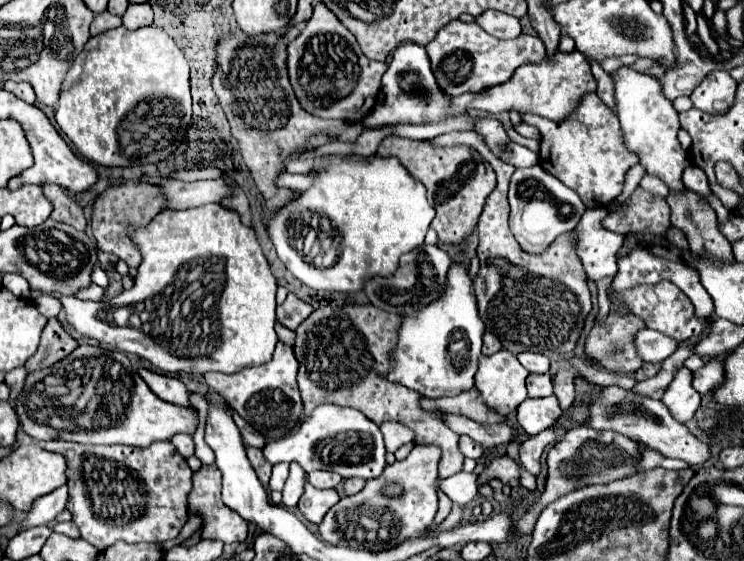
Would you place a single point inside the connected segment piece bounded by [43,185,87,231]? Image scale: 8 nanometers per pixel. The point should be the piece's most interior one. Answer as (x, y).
(64, 210)

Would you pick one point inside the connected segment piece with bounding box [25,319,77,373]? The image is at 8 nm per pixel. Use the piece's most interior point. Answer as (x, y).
(55, 344)

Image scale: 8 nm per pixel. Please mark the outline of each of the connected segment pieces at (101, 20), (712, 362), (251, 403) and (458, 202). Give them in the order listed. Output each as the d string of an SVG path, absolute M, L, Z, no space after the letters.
M103 11L103 13L95 15L95 19L93 19L93 23L91 23L91 35L93 35L93 37L95 37L95 35L101 35L101 33L105 33L105 31L109 31L109 29L119 27L119 25L121 25L121 17L115 17L115 15Z
M709 359L697 373L693 373L693 387L703 395L721 387L725 381L725 365L721 359Z
M277 343L273 359L259 367L247 367L239 373L207 373L205 381L211 389L221 393L227 403L249 423L253 425L267 441L281 439L291 435L301 421L303 401L297 387L297 373L299 361L295 359L293 347L285 343Z
M385 137L375 157L397 157L401 165L427 187L429 203L437 215L431 221L431 229L437 231L441 243L463 243L471 237L479 223L487 195L495 189L495 173L491 165L471 147L431 147L425 141L413 141L403 137Z

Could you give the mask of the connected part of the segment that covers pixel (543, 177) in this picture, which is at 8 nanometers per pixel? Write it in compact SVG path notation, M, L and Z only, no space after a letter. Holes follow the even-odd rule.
M541 165L515 169L515 173L513 173L511 181L509 181L509 205L511 205L511 217L509 217L511 233L515 235L519 245L523 249L527 249L529 253L541 253L547 245L551 245L555 241L557 235L575 229L579 217L585 211L579 195L573 189L569 189L567 185L563 185L549 171L545 171ZM543 193L551 193L555 203L543 201ZM559 203L571 205L571 213L567 217L559 215L559 211L557 211Z

